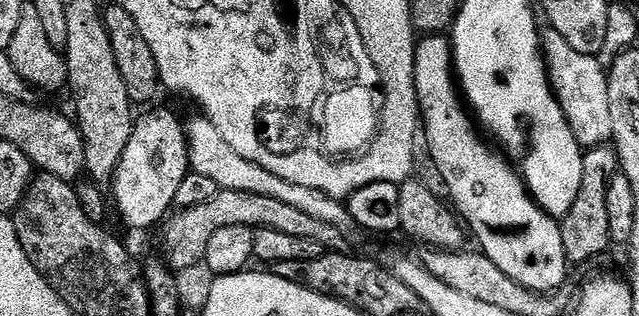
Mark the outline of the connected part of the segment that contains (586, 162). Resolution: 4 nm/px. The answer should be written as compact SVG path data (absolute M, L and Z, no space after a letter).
M611 145L589 147L584 151L582 161L582 185L578 185L578 197L570 205L570 213L559 220L562 233L562 249L566 249L569 264L584 263L587 259L596 259L607 247L610 247L610 221L606 214L606 189L608 180L617 174L616 148Z

